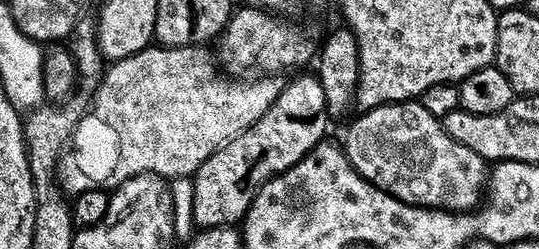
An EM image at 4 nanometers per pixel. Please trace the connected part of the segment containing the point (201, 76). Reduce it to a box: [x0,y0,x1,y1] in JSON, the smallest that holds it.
[93,46,284,182]

